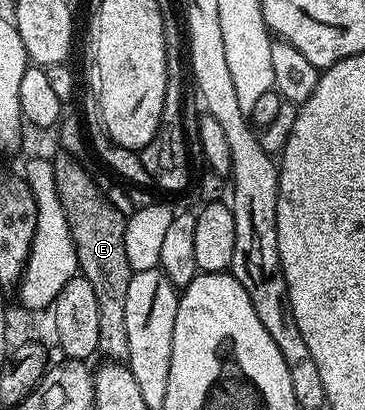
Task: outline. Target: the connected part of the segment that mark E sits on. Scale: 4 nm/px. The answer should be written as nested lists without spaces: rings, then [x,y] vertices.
[[[60,155],[54,161],[54,183],[58,191],[58,199],[62,203],[62,211],[66,215],[66,223],[70,227],[74,261],[78,266],[79,276],[90,279],[94,286],[94,295],[98,298],[98,343],[99,352],[105,353],[112,363],[127,362],[130,342],[126,336],[126,290],[130,287],[130,279],[134,270],[130,267],[130,259],[126,255],[126,218],[108,201],[107,192],[96,186],[96,181],[83,169],[79,160],[67,155]]]

